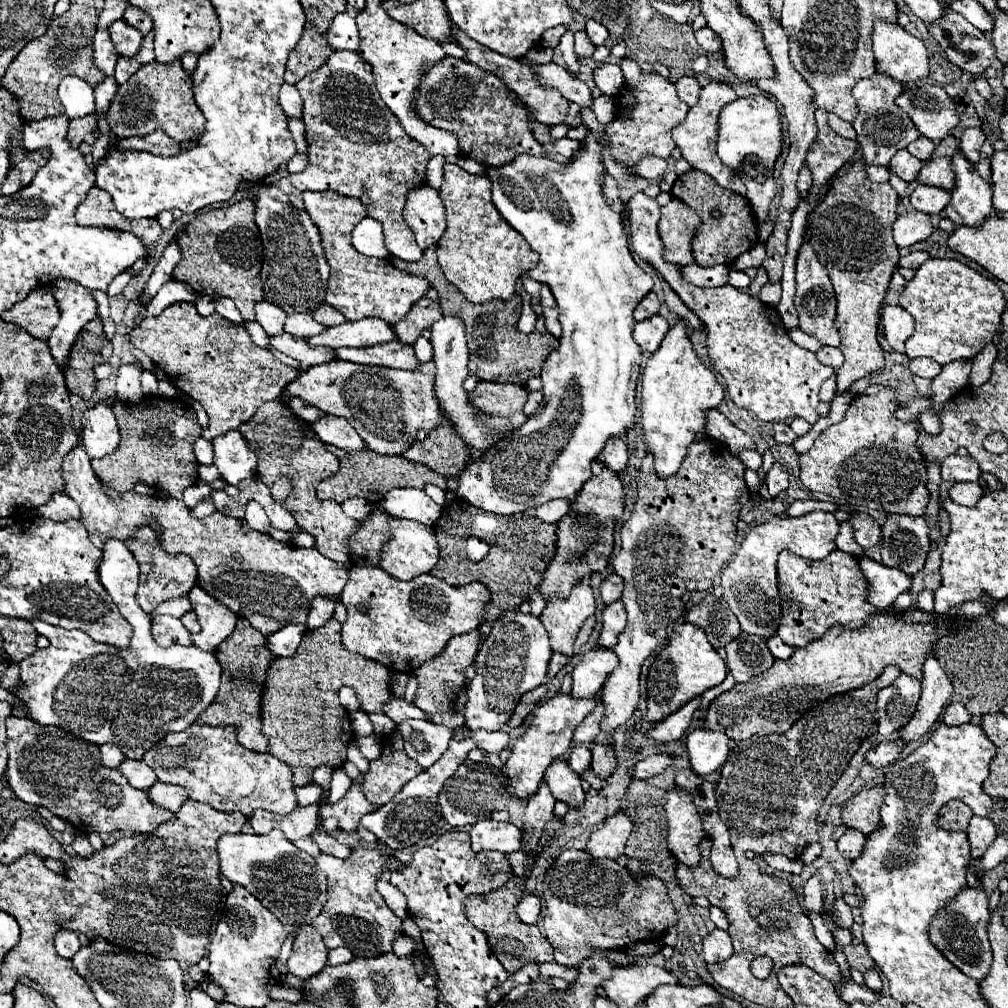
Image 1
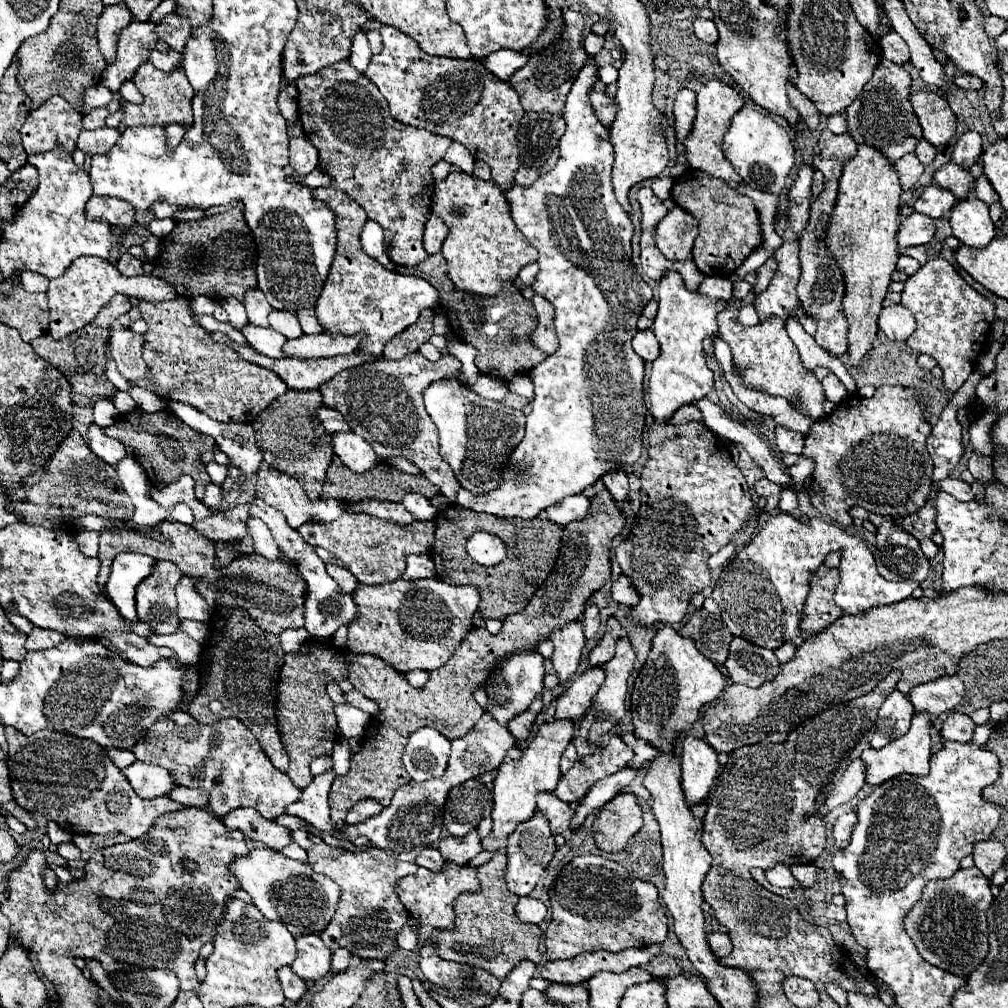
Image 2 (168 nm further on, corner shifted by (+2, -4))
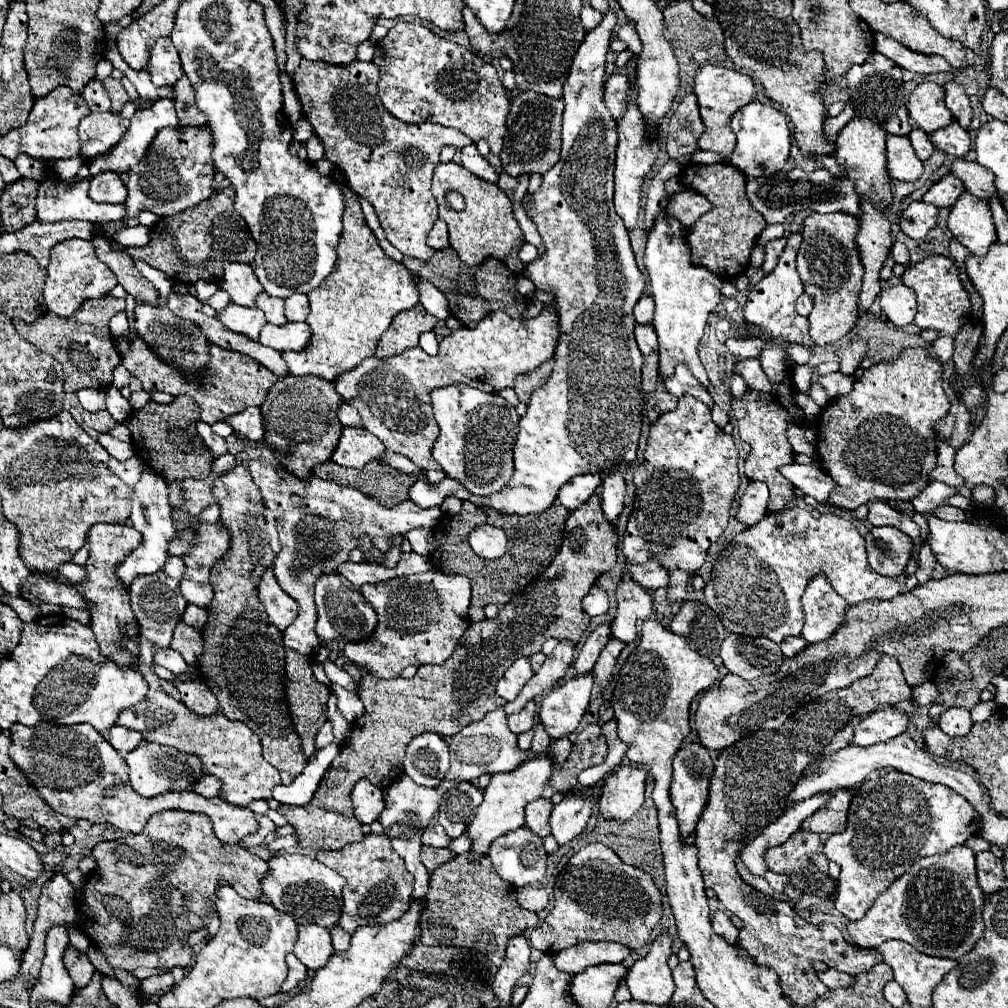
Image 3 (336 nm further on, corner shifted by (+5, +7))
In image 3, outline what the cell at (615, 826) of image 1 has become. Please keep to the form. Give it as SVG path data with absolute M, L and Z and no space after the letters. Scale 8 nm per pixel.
M636 763L618 765L602 783L598 809L606 817L626 821L640 811L644 803L646 769Z

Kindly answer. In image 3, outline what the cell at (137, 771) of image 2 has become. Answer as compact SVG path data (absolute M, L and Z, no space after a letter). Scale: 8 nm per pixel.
M144 741L134 751L126 753L126 763L130 767L130 785L142 797L158 797L168 791L188 791L204 777L202 763L198 757L174 747Z

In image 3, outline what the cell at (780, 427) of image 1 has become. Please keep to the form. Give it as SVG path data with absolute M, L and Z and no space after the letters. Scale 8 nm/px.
M788 425L788 441L790 441L794 453L804 453L804 455L808 455L808 457L818 457L816 445L806 441L802 427L798 427L798 425Z

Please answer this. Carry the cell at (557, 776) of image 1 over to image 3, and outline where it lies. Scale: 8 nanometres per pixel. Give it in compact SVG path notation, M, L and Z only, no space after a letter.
M538 799L538 801L532 801L530 805L526 805L526 827L532 829L534 835L538 835L538 837L550 835L548 819L550 819L552 807L554 805L546 799Z

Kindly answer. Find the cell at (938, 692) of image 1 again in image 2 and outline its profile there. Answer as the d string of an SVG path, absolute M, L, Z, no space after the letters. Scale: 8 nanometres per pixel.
M921 710L921 712L915 712L911 728L907 730L905 736L889 742L881 750L873 750L873 748L865 750L861 754L861 760L867 764L867 782L877 786L899 774L915 774L915 776L927 774L929 772L929 754L931 754L931 728L933 728L931 714L927 710Z

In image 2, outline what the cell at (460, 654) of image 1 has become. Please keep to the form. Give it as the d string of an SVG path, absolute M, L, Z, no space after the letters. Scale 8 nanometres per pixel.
M603 490L591 498L591 516L583 520L571 522L563 528L563 540L559 558L555 562L553 572L545 578L545 582L537 588L533 600L519 614L511 614L503 620L503 628L499 634L489 634L487 628L473 628L465 640L457 646L457 652L443 664L441 668L431 672L431 678L423 688L411 688L405 674L389 668L377 656L369 654L351 654L349 682L367 698L375 700L381 708L379 716L373 716L365 740L363 750L351 756L351 768L345 776L335 778L329 792L331 820L335 826L345 824L345 816L349 808L363 800L373 798L383 807L389 806L395 790L407 782L411 776L401 761L407 738L413 730L421 726L433 726L441 730L449 740L465 736L469 728L483 716L483 708L475 702L473 690L483 686L487 674L497 666L497 662L513 650L519 648L535 648L541 638L547 638L553 630L563 628L567 622L581 618L585 610L587 598L599 590L611 578L611 540L623 530L625 514L613 500L613 496Z

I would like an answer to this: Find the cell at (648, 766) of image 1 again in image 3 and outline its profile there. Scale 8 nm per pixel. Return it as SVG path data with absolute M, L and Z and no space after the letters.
M602 781L594 787L586 787L590 793L594 793L594 797L564 797L558 805L554 805L550 815L550 829L558 845L566 845L586 829L592 815L592 805L598 801L600 785Z

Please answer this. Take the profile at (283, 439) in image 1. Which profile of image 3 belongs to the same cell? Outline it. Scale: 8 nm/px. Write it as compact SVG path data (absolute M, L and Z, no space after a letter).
M288 375L282 377L278 383L274 383L274 387L270 387L268 397L260 407L266 427L264 439L270 445L290 451L284 457L276 457L284 469L290 469L290 473L296 473L298 477L310 477L314 465L324 463L332 457L340 433L344 429L338 419L338 409L342 403L344 399L342 395L336 393L334 383L318 375L306 375L306 377Z

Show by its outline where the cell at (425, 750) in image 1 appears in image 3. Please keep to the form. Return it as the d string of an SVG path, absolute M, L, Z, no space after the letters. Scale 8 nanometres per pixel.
M436 733L414 737L406 749L404 773L422 787L438 787L450 769L446 741Z

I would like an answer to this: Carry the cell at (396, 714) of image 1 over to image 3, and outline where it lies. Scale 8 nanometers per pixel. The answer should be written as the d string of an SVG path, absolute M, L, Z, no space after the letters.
M324 661L322 665L324 665L324 671L326 671L326 675L328 675L328 679L330 679L332 683L338 683L338 685L342 685L342 687L348 689L348 691L356 691L352 677L350 677L344 669L336 667L336 663L332 663L332 661Z

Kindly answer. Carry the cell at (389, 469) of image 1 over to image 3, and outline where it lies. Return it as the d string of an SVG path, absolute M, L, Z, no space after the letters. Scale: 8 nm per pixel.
M376 459L362 469L348 469L342 465L334 465L334 461L326 461L314 467L314 475L330 479L342 487L354 487L380 501L384 507L396 507L406 501L408 489L416 481L416 477L382 465Z

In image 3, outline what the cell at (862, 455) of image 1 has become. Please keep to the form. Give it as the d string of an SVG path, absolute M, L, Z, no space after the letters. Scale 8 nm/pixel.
M910 347L894 361L884 361L868 367L848 395L838 397L822 409L816 423L818 461L836 481L836 491L830 503L840 509L856 509L870 501L912 501L930 483L930 473L936 465L936 423L948 413L950 401L942 389L942 363L924 347Z

